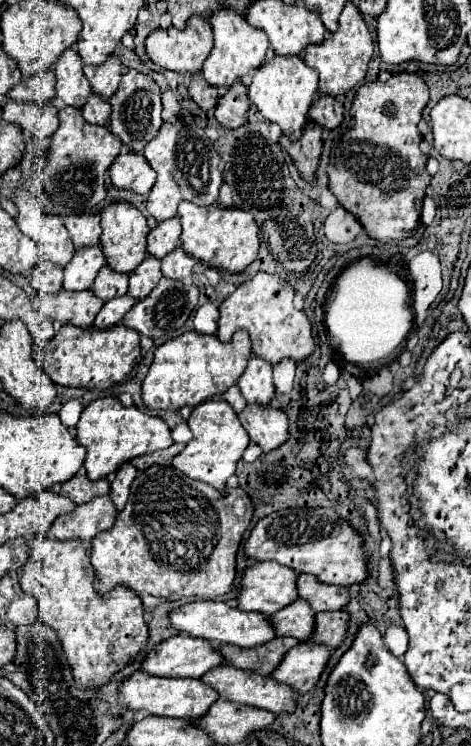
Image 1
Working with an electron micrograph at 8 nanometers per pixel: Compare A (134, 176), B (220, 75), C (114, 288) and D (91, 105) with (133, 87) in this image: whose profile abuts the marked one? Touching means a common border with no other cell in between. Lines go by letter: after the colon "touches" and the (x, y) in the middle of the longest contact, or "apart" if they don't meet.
A: touches (131, 150)
B: apart
C: apart
D: touches (110, 111)

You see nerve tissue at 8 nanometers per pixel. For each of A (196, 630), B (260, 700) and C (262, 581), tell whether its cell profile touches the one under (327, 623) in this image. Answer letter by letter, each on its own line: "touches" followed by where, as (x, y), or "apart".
A: apart
B: apart
C: apart

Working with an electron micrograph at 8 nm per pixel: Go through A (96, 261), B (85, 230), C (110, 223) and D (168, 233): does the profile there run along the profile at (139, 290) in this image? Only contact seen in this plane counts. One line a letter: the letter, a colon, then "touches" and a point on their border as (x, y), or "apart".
A: apart
B: apart
C: touches (138, 264)
D: touches (154, 256)

